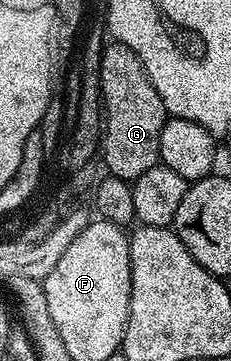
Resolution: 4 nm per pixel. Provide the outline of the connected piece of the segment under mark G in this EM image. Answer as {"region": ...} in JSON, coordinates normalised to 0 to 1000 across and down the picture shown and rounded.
{"region":[[[476,116],[476,125],[463,119],[442,136],[442,158],[424,180],[450,313],[450,374],[433,388],[433,410],[446,424],[459,418],[455,474],[472,485],[576,504],[589,493],[606,493],[606,482],[623,482],[623,471],[658,471],[658,460],[688,452],[693,371],[719,346],[727,313],[675,238],[658,238],[658,216],[641,216],[606,161],[584,144],[554,139],[554,127],[506,116]]]}

